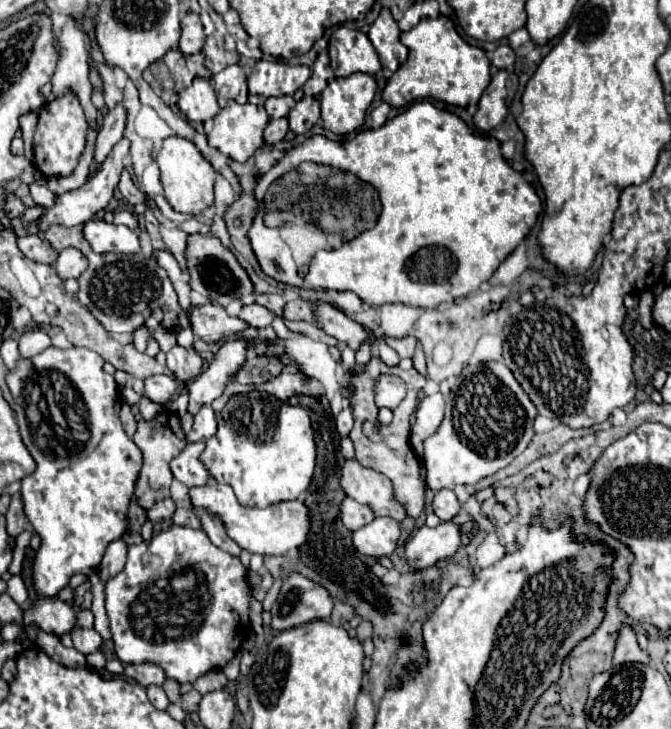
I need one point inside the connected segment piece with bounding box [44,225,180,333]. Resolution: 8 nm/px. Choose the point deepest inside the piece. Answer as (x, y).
(121, 291)

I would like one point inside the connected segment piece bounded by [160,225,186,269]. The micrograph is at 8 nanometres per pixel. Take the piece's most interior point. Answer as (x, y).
(174, 241)

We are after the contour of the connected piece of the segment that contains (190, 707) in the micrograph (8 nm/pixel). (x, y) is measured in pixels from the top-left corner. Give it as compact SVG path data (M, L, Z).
M192 689L188 695L184 695L184 697L182 697L182 709L184 709L186 713L196 711L196 709L198 709L200 699L202 699L202 695L200 695L196 689Z

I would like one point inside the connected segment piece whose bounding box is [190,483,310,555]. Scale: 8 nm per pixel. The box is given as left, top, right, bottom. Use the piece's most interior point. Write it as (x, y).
(275, 530)

